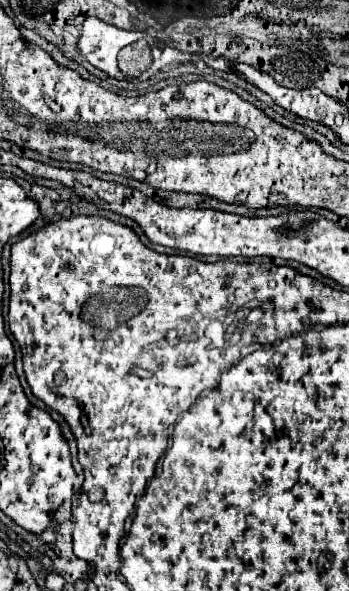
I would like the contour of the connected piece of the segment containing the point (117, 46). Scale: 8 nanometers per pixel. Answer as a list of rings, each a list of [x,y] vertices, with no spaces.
[[[94,16],[86,18],[82,24],[82,36],[78,40],[78,50],[80,54],[98,70],[108,74],[110,78],[124,78],[118,70],[116,56],[118,52],[128,46],[132,32],[118,30],[112,24],[106,24]]]

